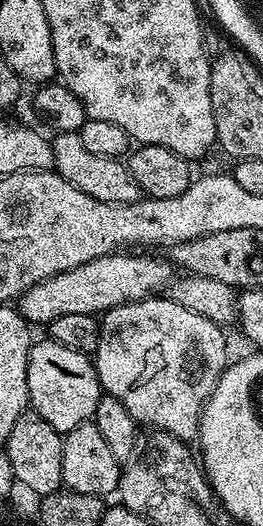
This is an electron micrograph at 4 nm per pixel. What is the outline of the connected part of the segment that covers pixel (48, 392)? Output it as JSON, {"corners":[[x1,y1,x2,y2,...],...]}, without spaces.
{"corners":[[42,338,38,344,36,341,29,349,27,390,29,408,62,434,75,430,80,424,90,423,103,395,94,361,86,353,71,350,48,338]]}

